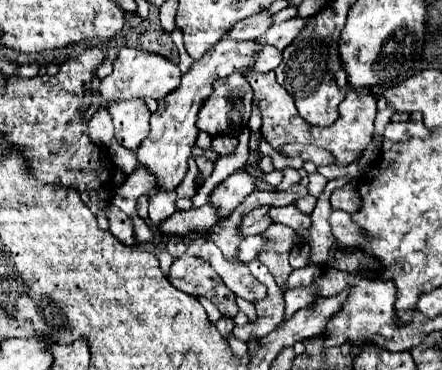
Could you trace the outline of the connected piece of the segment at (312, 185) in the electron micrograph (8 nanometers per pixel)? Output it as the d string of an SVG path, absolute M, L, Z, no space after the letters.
M312 173L312 175L310 175L310 183L308 183L310 195L320 197L320 195L322 195L322 191L324 191L324 187L326 187L326 183L328 183L328 179L326 179L326 177L322 177L320 173Z

